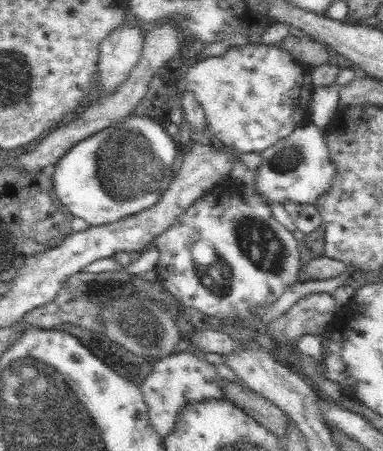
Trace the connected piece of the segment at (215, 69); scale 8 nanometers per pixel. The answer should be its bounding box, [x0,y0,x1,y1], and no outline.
[186,45,313,152]

